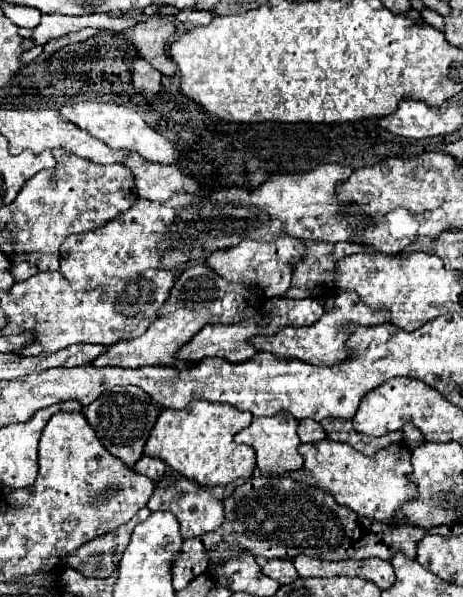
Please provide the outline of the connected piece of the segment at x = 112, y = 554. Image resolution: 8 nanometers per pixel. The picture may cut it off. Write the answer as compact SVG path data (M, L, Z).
M144 507L142 511L138 511L134 515L134 519L124 523L116 531L96 537L90 543L84 543L80 549L76 549L76 551L72 551L72 555L68 555L66 565L76 569L78 573L82 573L84 577L104 579L104 577L112 575L122 559L124 549L130 543L130 535L132 535L134 527L138 523L146 521L148 515L150 515L150 509Z

